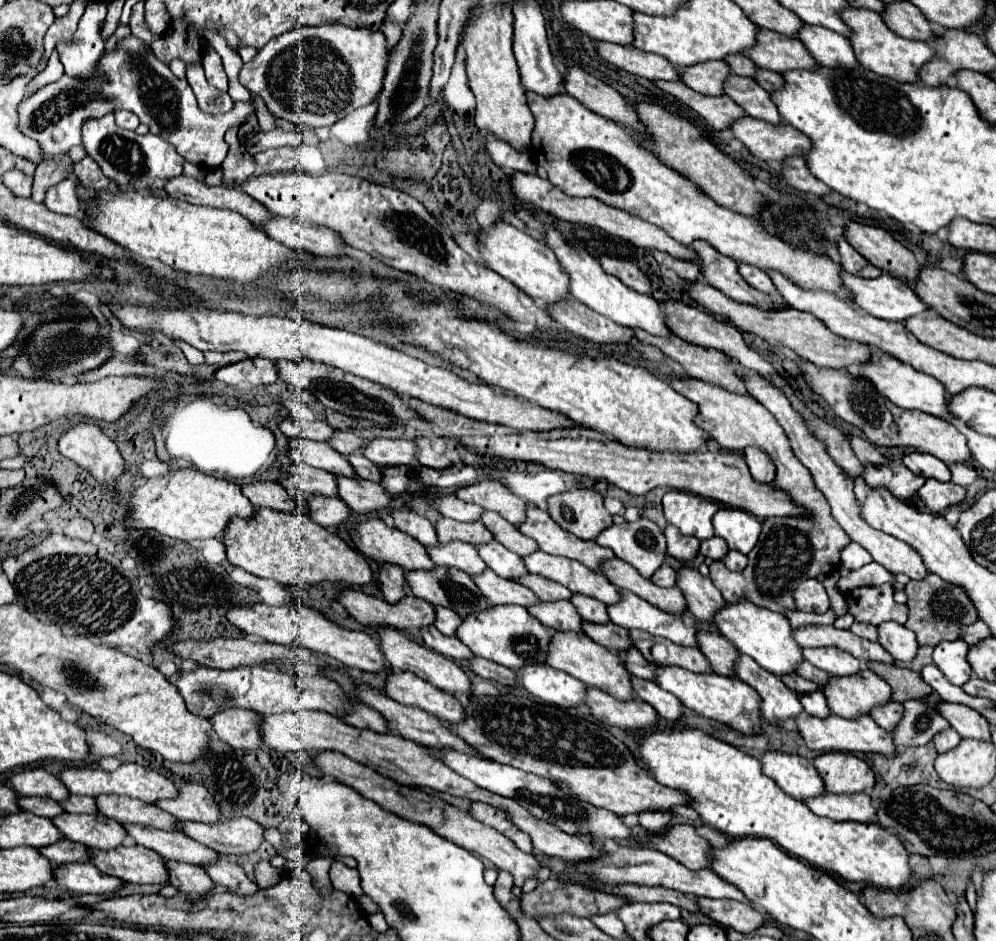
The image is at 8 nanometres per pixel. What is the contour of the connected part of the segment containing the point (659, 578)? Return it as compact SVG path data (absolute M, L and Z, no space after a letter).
M662 564L656 574L652 574L650 578L656 586L662 586L662 588L672 588L676 584L676 572L668 566L668 564Z

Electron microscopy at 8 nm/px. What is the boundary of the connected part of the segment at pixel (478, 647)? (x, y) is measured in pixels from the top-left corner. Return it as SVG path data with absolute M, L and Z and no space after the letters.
M490 606L480 614L470 614L468 618L462 618L456 636L472 650L474 656L488 658L512 670L520 670L526 664L546 664L550 630L536 622L524 606Z

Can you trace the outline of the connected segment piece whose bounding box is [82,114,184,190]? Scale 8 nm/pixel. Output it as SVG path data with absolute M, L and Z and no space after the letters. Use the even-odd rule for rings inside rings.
M106 114L104 118L84 122L84 126L82 126L82 146L86 148L88 156L92 156L98 162L102 172L110 180L114 180L120 188L124 188L124 182L134 182L134 184L138 184L138 188L148 190L150 180L156 180L156 178L168 180L172 176L182 174L184 158L176 152L176 148L170 142L166 142L160 136L154 136L154 134L140 136L140 134L128 132L124 128L118 128L112 114ZM136 180L144 180L144 184L136 182Z

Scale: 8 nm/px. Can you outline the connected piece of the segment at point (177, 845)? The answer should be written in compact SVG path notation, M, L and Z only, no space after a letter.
M126 826L124 830L136 844L162 854L166 860L204 866L206 862L214 862L220 856L186 834L172 834L172 830L152 830L152 826Z

